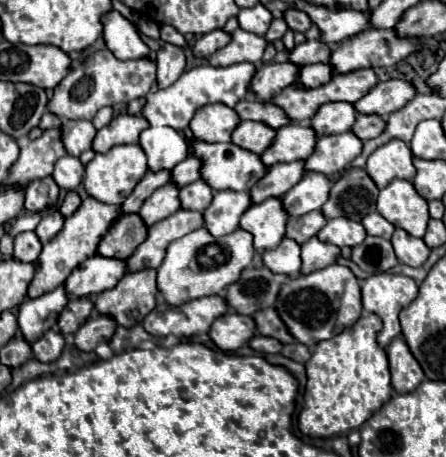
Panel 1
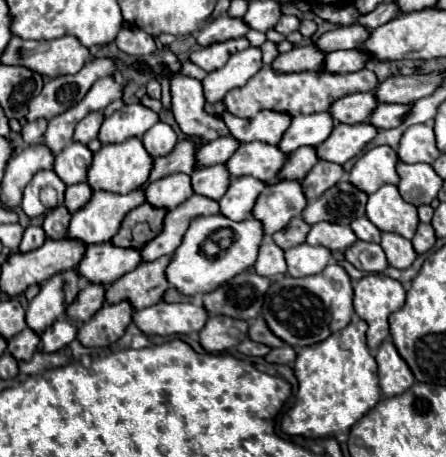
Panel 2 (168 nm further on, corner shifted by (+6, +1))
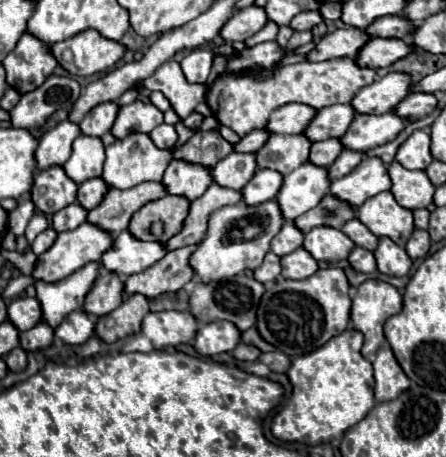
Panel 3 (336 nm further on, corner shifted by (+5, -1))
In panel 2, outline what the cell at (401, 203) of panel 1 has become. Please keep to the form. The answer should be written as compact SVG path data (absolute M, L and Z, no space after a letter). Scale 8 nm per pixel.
M385 184L375 194L369 196L367 202L367 218L381 232L395 232L407 240L413 238L419 218L417 208L405 202L393 184Z

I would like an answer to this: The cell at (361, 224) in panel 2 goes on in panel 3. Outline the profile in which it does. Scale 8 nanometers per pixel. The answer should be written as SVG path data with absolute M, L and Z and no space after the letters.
M358 218L354 220L348 220L344 226L342 226L342 232L360 248L366 248L370 252L376 250L378 246L378 236L374 236Z

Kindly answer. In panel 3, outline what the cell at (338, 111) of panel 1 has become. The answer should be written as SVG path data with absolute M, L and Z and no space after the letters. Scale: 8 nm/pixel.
M388 72L386 76L364 86L352 106L358 114L384 114L394 110L414 88L414 82L404 72Z

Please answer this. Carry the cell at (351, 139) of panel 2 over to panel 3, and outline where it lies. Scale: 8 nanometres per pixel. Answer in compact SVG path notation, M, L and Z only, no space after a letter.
M386 112L382 116L356 114L348 132L342 136L342 144L348 150L368 152L374 146L394 140L404 130L404 126L406 120L394 112Z

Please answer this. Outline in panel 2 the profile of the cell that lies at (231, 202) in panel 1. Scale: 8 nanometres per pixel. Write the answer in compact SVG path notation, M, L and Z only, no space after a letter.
M249 176L233 178L229 184L229 190L219 200L219 214L225 214L225 218L233 222L247 220L263 188L265 188L265 182L257 178L249 178Z

